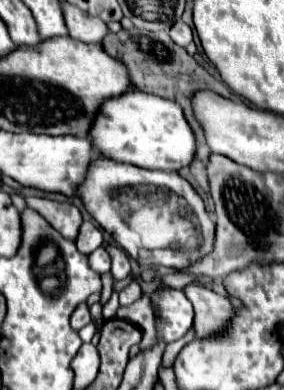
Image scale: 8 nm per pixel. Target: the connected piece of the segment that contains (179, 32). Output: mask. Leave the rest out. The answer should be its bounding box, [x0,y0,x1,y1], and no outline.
[170,21,192,47]

